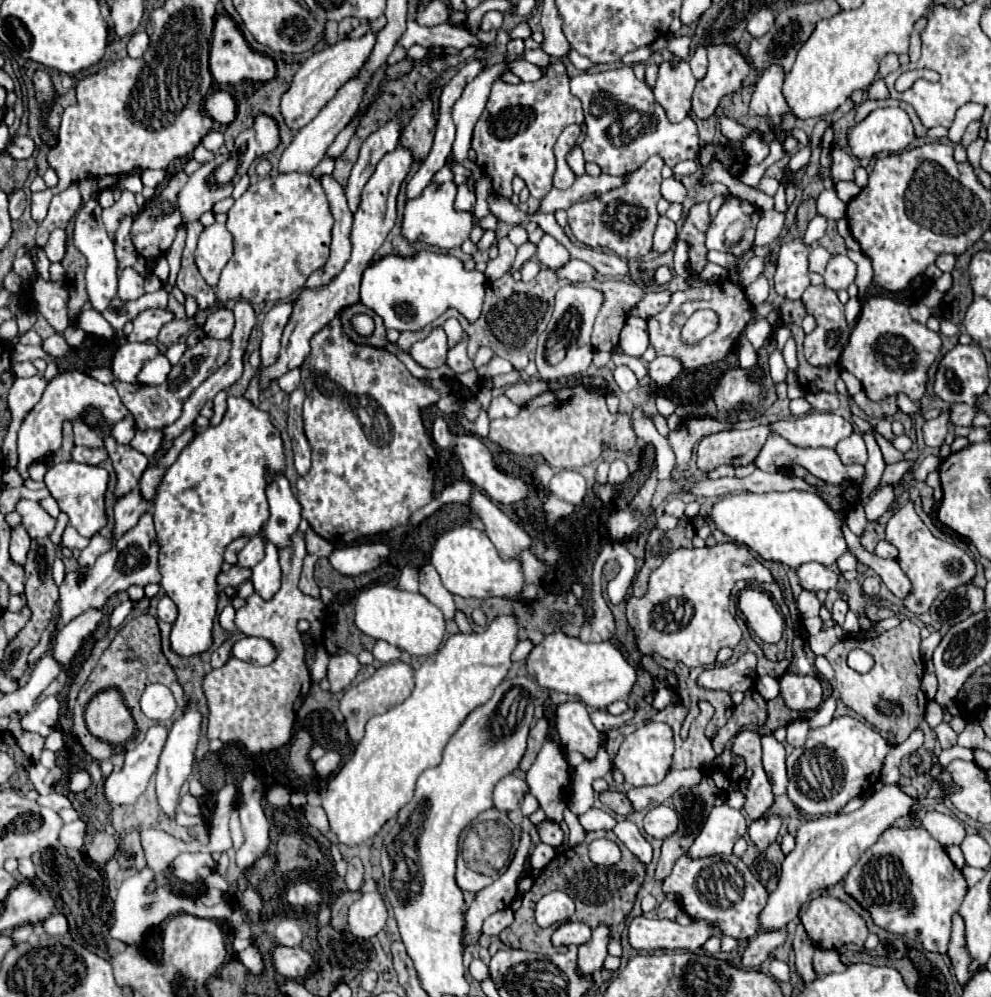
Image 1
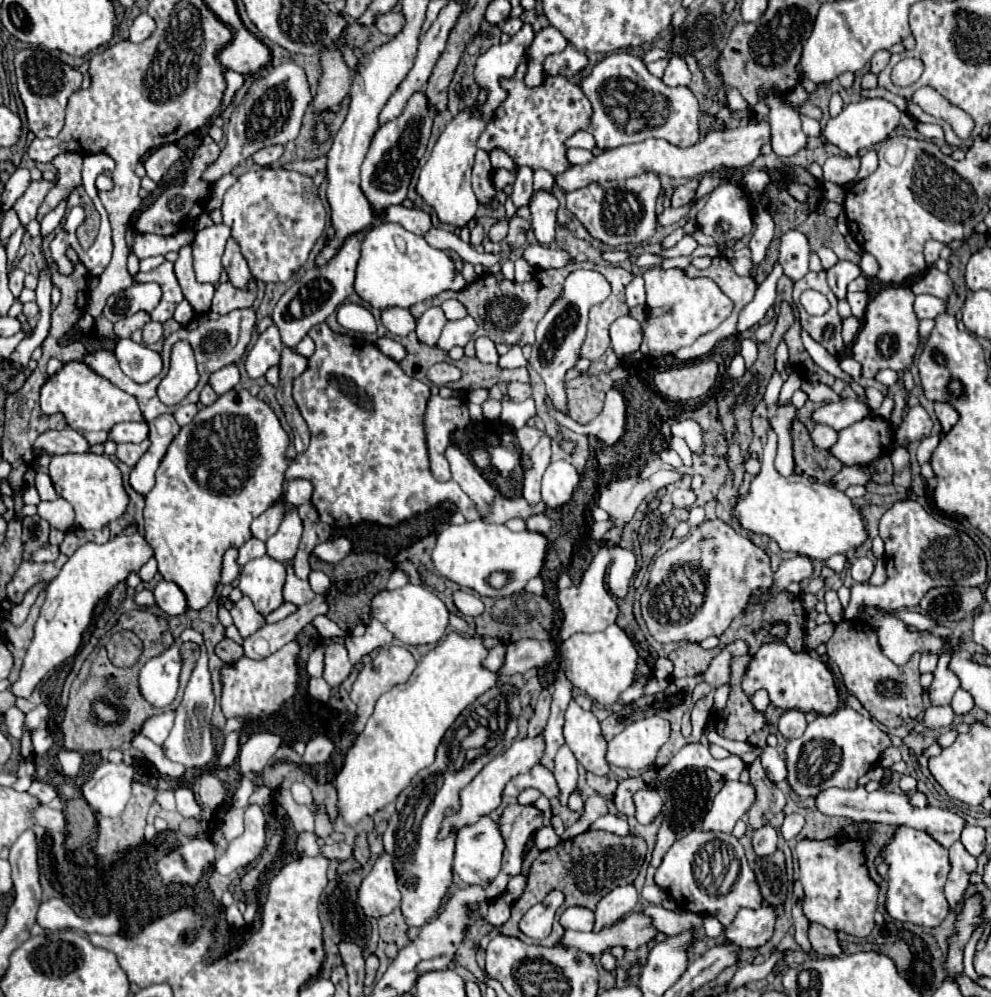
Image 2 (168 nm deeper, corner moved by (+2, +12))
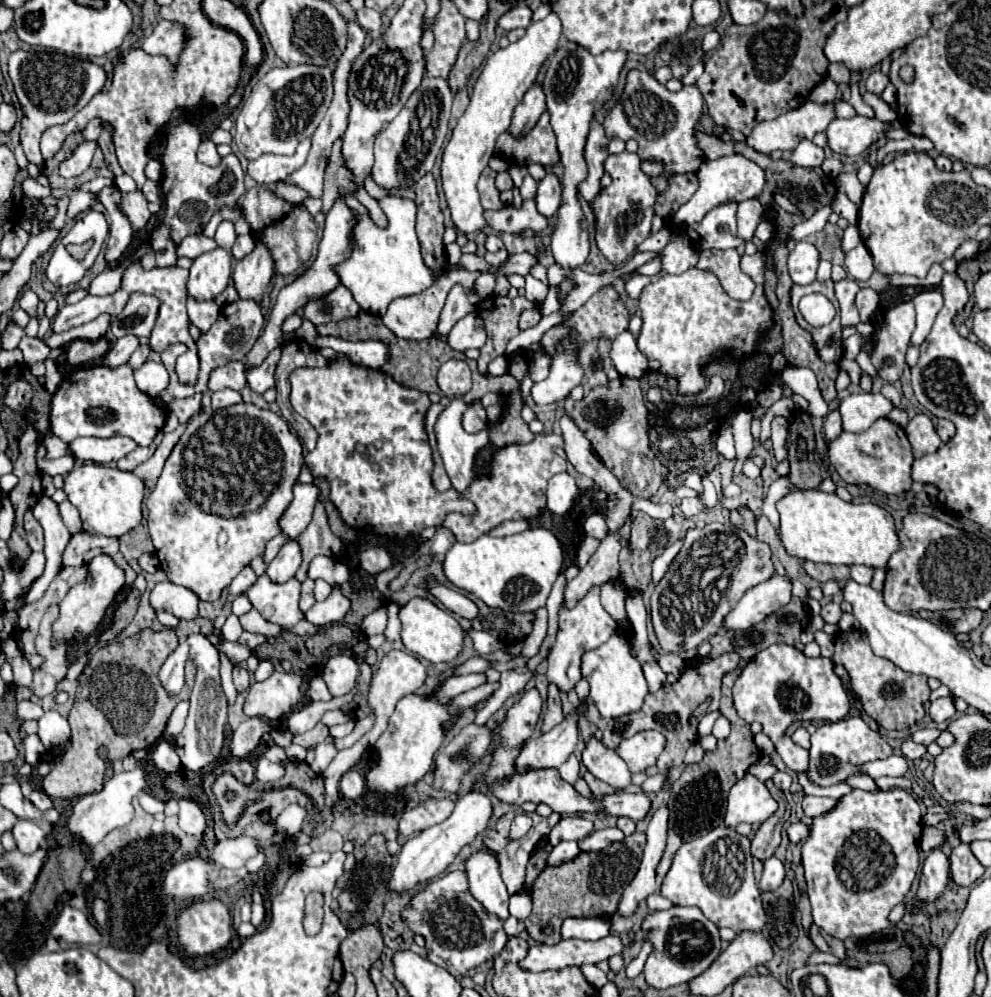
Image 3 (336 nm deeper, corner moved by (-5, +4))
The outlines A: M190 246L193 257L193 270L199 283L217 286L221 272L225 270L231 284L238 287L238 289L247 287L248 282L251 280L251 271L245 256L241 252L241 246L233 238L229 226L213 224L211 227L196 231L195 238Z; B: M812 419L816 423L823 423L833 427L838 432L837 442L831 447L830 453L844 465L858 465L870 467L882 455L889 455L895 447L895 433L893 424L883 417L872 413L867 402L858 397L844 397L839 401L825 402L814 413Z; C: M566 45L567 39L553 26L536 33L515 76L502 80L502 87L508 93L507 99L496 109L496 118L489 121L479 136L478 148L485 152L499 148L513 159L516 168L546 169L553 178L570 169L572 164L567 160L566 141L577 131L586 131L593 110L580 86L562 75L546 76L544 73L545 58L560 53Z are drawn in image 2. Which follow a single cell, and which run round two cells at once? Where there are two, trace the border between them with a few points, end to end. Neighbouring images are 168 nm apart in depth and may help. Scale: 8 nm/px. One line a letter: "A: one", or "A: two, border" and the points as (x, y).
A: two, border (231, 235), (226, 240), (221, 256), (221, 263), (224, 269)
B: two, border (872, 413), (854, 423), (837, 431)
C: two, border (525, 61), (523, 82), (527, 86), (537, 86), (546, 76)

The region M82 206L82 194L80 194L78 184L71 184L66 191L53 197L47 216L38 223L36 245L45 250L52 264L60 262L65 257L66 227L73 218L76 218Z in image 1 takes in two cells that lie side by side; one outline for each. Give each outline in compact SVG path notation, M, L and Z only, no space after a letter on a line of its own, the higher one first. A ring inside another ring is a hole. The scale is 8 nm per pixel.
M71 184L66 191L55 195L51 200L47 216L38 223L36 245L44 246L54 229L66 230L82 206L82 194L80 194L78 184Z
M54 229L51 235L49 235L47 243L42 246L47 258L51 263L60 262L65 257L66 253L66 230Z

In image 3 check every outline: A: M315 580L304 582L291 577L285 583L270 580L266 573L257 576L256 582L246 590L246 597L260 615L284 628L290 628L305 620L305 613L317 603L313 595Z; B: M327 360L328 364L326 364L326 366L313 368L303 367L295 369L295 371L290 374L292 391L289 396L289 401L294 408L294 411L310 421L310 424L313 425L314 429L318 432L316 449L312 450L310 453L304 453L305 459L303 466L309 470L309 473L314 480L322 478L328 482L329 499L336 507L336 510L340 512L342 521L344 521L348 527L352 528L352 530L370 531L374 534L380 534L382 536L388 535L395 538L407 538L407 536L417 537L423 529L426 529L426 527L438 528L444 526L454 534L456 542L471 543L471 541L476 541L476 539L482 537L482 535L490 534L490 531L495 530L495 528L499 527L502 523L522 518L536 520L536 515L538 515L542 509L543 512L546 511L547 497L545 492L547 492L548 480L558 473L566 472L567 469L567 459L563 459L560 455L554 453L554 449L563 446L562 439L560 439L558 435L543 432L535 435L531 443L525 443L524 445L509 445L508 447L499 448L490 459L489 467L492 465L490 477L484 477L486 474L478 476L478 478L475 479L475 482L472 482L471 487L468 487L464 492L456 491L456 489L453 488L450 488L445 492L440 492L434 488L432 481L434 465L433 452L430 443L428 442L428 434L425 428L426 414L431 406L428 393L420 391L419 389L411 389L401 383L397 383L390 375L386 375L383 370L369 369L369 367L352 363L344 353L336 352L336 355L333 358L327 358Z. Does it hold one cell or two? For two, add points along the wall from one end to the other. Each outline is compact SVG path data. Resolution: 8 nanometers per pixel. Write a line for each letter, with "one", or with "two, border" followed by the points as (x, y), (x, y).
A: two, border (301, 582), (298, 607), (304, 614)
B: two, border (460, 493), (471, 501), (476, 512), (472, 515), (452, 512), (444, 519), (443, 525)

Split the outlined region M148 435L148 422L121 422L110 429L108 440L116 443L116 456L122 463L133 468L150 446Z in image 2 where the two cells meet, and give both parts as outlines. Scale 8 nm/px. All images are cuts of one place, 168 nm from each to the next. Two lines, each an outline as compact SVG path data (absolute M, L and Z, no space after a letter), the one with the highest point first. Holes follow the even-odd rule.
M121 422L110 429L108 440L116 444L142 444L148 435L148 422Z
M148 439L142 441L142 444L116 444L116 456L122 463L126 463L126 465L133 468L149 446L150 440Z

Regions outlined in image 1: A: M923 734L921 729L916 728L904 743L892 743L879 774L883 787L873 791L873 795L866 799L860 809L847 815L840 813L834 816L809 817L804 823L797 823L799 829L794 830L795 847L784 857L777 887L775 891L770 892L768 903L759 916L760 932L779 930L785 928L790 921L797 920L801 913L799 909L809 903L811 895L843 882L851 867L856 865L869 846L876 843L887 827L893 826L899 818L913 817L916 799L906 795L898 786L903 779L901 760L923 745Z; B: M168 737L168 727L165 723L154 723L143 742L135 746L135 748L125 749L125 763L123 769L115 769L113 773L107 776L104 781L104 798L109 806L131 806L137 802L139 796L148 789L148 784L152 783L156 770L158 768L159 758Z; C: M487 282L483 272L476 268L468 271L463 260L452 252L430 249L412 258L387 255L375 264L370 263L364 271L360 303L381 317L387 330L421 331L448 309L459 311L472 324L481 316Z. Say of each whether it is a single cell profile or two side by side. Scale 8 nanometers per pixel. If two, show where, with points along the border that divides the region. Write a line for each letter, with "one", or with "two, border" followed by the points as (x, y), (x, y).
A: one
B: one
C: one

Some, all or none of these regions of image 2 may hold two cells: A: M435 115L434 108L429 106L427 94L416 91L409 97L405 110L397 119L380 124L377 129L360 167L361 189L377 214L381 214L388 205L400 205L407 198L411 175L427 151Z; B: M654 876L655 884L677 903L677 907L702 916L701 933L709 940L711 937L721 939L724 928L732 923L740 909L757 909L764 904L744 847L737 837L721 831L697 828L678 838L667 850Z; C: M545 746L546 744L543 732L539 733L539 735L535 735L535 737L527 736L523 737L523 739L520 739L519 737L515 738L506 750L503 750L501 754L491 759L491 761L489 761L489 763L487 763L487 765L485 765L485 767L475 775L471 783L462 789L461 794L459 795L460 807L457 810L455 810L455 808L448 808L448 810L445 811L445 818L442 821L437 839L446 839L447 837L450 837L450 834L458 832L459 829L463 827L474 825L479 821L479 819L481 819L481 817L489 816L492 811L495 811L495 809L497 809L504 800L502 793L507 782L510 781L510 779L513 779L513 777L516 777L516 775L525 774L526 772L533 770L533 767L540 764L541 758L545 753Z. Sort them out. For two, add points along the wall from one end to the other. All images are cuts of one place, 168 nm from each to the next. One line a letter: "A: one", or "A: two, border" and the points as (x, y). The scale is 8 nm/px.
A: one
B: two, border (702, 916), (710, 914), (724, 927)
C: one

